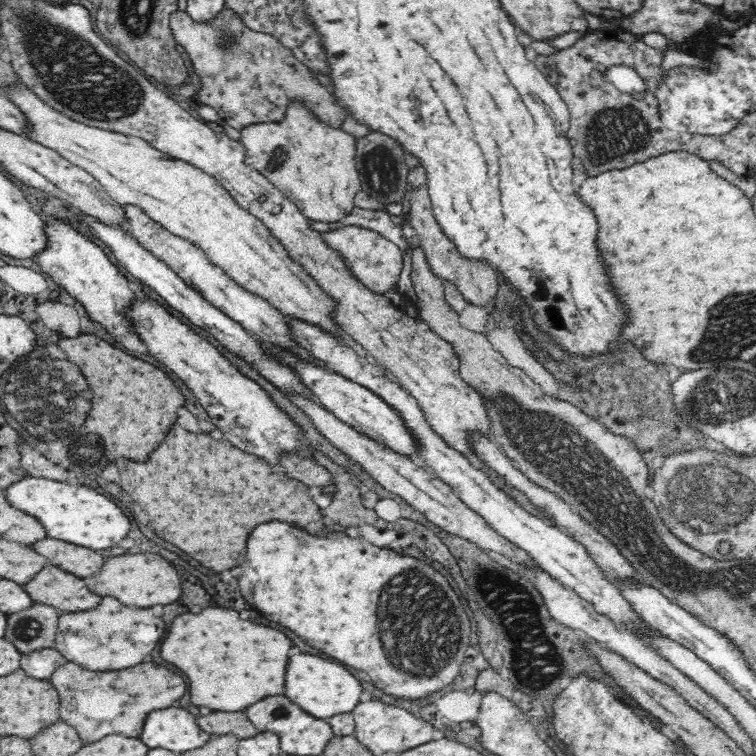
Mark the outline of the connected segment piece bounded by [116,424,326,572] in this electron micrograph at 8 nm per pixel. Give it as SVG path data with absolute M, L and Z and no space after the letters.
M178 424L170 428L166 440L152 452L152 456L146 462L116 460L116 464L122 474L122 488L142 506L144 514L148 514L148 522L154 528L154 532L160 538L180 546L184 552L188 552L192 558L196 558L214 572L230 570L236 564L244 562L246 538L262 522L296 522L310 534L320 534L325 530L326 519L323 512L312 501L308 486L302 481L288 478L286 474L272 472L270 464L266 464L258 456L234 448L226 440L216 442L208 434L192 434L180 428Z

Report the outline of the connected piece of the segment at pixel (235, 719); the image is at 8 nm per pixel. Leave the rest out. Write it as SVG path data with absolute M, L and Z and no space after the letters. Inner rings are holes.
M210 712L206 716L198 716L196 724L210 734L236 734L240 738L256 736L258 730L242 712Z

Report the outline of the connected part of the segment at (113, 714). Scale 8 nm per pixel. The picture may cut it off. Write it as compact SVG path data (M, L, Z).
M66 662L56 668L56 672L50 676L50 682L60 692L62 720L74 726L80 738L86 742L96 742L114 732L138 738L148 712L172 706L188 690L184 678L150 662L118 672L90 672Z

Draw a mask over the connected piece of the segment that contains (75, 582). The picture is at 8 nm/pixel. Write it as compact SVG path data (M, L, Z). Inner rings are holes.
M50 564L24 588L34 602L50 604L54 608L60 608L62 612L80 612L96 608L96 604L100 604L100 596L90 592L82 578Z

